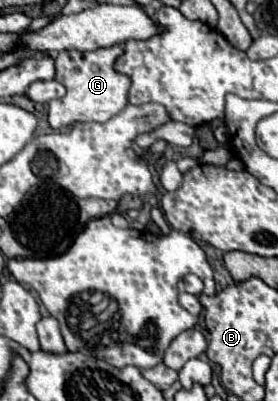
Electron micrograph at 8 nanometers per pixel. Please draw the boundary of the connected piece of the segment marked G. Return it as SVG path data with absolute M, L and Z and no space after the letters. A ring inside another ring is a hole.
M124 46L98 48L94 52L78 52L66 50L58 52L54 58L56 80L66 86L66 96L60 100L52 100L48 104L48 122L54 130L70 126L74 122L106 122L128 104L128 88L130 78L114 70L114 62L124 54Z

